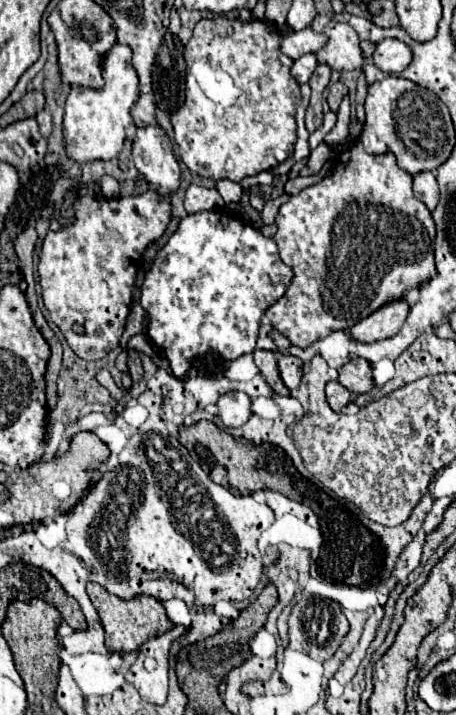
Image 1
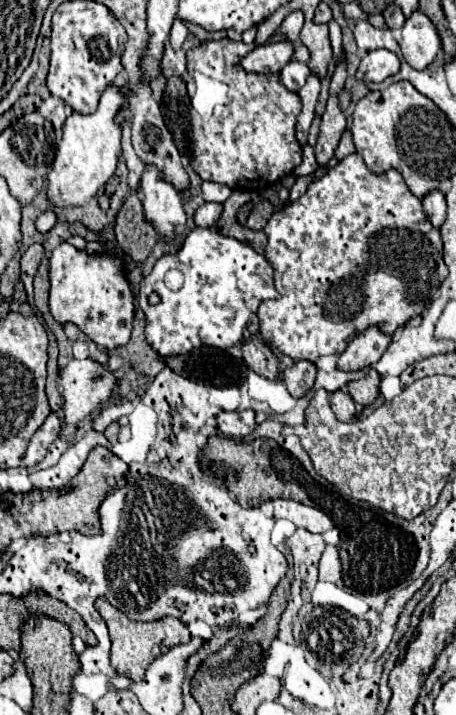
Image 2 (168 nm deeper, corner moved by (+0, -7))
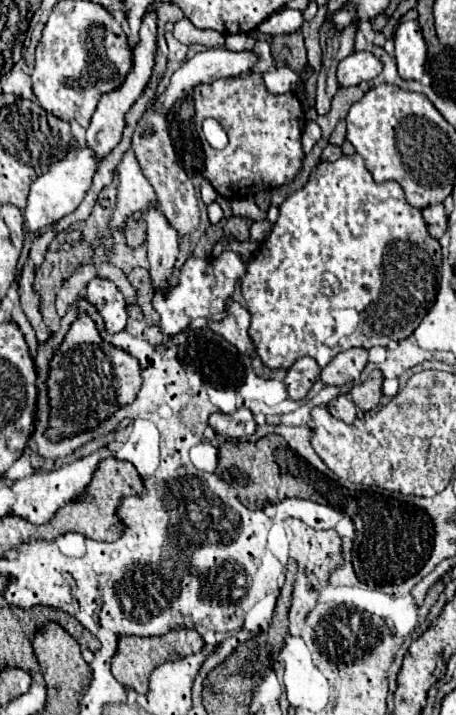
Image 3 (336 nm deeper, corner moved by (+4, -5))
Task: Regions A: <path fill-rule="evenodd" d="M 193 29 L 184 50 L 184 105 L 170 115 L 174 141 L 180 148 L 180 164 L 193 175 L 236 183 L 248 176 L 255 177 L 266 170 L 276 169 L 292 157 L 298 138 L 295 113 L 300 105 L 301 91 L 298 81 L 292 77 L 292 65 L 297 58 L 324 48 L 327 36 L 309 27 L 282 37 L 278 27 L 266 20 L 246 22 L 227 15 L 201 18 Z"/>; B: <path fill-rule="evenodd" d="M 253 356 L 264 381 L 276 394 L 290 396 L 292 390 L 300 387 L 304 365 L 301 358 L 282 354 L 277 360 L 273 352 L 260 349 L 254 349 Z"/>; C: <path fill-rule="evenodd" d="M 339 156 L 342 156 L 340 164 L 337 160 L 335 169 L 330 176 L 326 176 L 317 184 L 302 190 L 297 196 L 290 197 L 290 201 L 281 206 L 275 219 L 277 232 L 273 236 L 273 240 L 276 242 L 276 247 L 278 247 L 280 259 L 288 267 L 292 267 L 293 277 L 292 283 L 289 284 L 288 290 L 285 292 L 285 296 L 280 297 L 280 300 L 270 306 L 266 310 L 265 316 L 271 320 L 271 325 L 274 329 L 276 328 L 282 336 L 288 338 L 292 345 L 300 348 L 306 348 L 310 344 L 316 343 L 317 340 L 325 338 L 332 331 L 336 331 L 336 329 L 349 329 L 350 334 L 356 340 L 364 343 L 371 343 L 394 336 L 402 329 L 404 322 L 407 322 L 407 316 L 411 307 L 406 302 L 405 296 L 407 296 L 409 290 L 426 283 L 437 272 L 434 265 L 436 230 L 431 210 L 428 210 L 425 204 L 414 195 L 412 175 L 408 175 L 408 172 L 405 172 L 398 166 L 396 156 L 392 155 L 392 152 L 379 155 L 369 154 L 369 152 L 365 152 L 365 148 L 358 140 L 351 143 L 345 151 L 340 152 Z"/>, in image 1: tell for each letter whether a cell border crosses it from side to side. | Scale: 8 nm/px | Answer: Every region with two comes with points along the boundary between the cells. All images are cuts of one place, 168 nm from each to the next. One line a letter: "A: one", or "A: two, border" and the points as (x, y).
A: two, border (283, 37), (280, 50), (294, 61)
B: two, border (277, 360), (278, 375), (291, 391)
C: two, border (404, 297), (390, 299), (349, 329)

